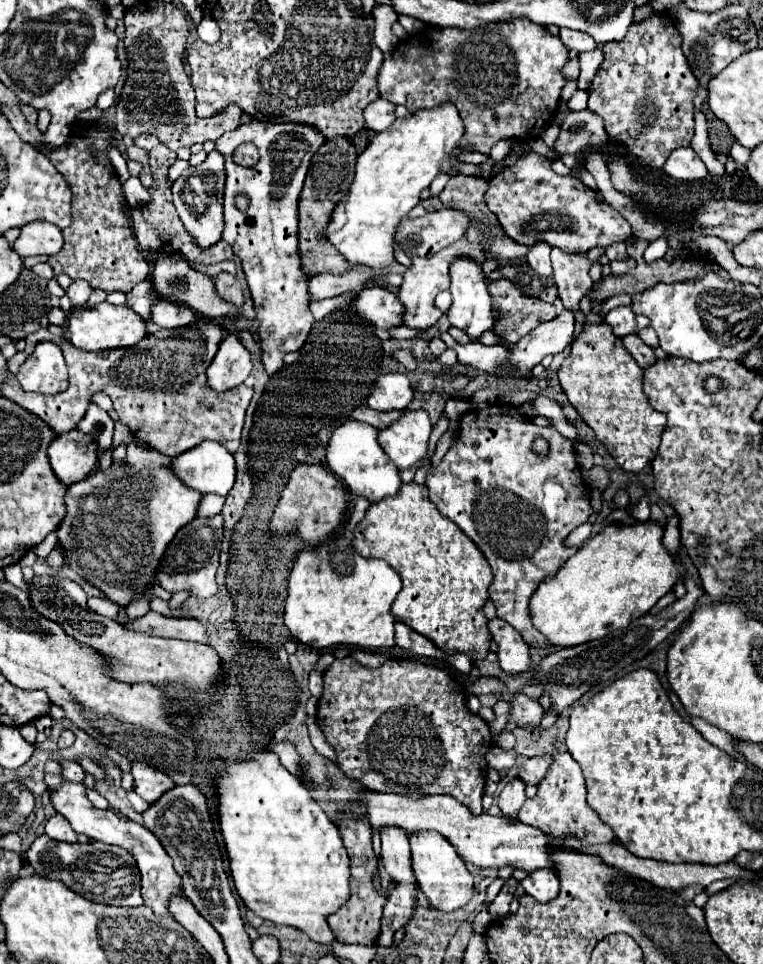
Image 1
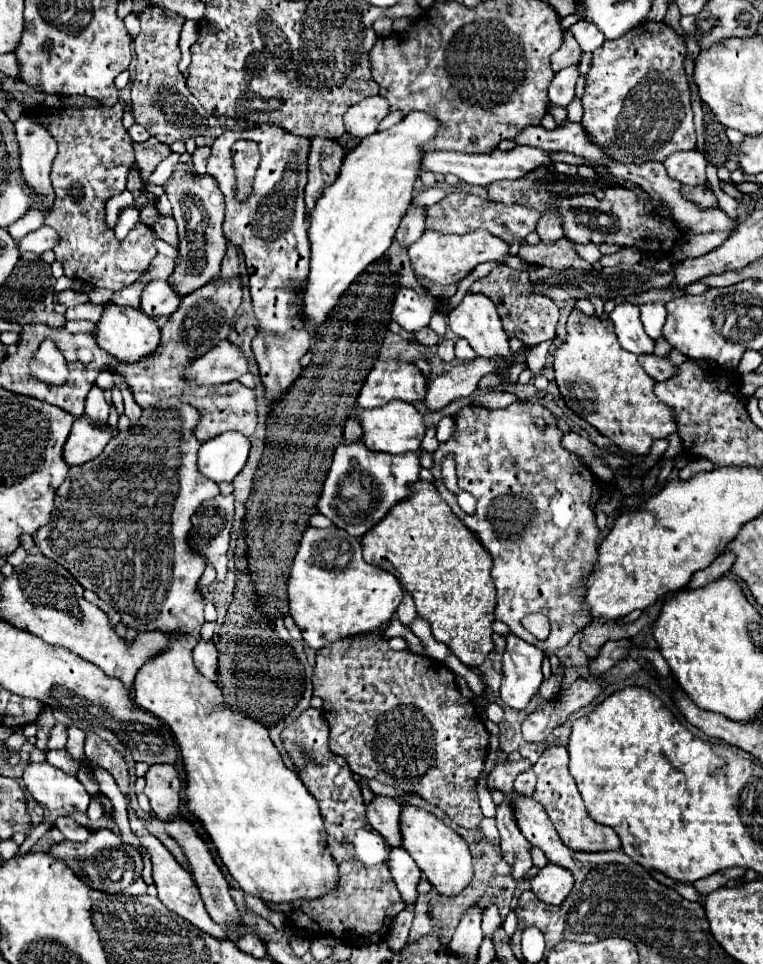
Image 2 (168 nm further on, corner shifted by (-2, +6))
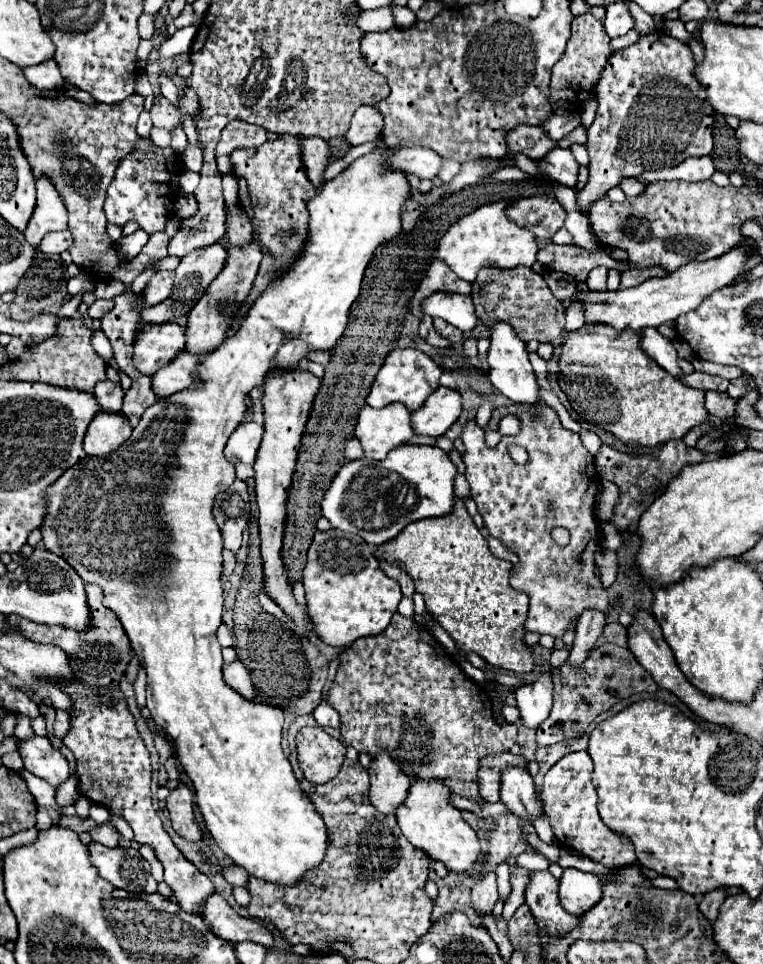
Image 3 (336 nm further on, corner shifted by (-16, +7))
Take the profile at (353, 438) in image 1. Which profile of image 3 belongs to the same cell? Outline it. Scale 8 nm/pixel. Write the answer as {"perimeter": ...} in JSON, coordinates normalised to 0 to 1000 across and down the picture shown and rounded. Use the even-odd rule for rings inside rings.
{"perimeter":[[[527,462],[503,478],[464,476],[446,484],[425,520],[422,534],[435,547],[472,555],[485,565],[519,557],[535,543],[590,532],[595,520],[598,484],[587,472],[564,462]]]}

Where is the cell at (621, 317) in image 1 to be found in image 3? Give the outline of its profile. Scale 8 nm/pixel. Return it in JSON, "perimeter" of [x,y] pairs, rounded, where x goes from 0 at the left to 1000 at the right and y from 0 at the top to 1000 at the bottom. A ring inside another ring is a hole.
{"perimeter":[[[841,341],[841,350],[839,350],[839,362],[855,370],[868,383],[873,383],[878,389],[883,391],[891,391],[891,387],[902,387],[902,385],[910,385],[907,379],[899,374],[899,372],[891,372],[886,362],[883,362],[883,356],[873,350],[868,350],[862,345],[862,341]]]}

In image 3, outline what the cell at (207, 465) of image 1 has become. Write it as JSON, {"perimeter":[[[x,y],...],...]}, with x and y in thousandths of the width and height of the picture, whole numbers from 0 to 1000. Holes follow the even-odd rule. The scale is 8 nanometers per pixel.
{"perimeter":[[[328,437],[312,441],[312,445],[301,451],[296,464],[294,464],[294,474],[301,480],[320,480],[320,482],[333,482],[336,470],[343,457],[343,447],[346,443]]]}

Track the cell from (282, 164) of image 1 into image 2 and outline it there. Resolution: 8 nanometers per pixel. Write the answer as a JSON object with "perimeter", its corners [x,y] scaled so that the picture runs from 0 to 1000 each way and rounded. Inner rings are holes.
{"perimeter":[[[343,129],[320,137],[296,135],[278,149],[278,160],[273,164],[273,180],[286,187],[296,210],[294,243],[320,261],[325,276],[333,326],[341,334],[341,342],[330,353],[330,363],[338,376],[351,419],[359,419],[362,413],[370,413],[370,407],[375,407],[393,390],[393,371],[404,365],[409,351],[404,340],[396,338],[393,328],[393,299],[401,293],[406,274],[398,214],[404,156],[404,143],[377,139],[364,131]],[[309,145],[333,145],[341,154],[341,170],[330,189],[330,201],[320,210],[309,207],[309,180],[301,160]]]}

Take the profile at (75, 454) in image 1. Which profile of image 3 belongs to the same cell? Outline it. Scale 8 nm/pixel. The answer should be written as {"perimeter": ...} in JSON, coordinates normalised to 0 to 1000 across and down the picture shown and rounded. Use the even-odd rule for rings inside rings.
{"perimeter":[[[131,426],[115,441],[110,453],[110,468],[115,472],[144,472],[149,470],[173,449],[170,437],[160,428]]]}

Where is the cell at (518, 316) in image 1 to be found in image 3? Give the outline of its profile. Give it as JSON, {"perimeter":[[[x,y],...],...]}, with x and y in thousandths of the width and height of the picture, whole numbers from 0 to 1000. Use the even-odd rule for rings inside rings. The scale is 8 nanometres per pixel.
{"perimeter":[[[695,277],[679,279],[632,279],[619,294],[619,310],[624,325],[632,333],[666,333],[687,356],[705,352],[708,356],[721,356],[737,348],[742,337],[742,321],[718,300],[710,285],[700,283]]]}

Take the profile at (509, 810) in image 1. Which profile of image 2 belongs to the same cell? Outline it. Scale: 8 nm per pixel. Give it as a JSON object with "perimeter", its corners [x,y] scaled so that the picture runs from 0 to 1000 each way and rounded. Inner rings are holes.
{"perimeter":[[[663,826],[663,830],[650,838],[650,855],[655,861],[655,869],[658,869],[655,871],[658,890],[671,900],[668,909],[676,915],[687,915],[689,905],[697,900],[697,890],[695,890],[697,876],[689,869],[684,869],[684,863],[676,857],[668,830],[671,830],[671,826]]]}

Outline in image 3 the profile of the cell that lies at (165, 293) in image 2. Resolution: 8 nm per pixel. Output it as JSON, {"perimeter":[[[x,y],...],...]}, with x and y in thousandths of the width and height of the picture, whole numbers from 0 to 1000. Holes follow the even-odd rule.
{"perimeter":[[[207,281],[189,300],[191,316],[207,316],[223,308],[228,294],[228,281]]]}

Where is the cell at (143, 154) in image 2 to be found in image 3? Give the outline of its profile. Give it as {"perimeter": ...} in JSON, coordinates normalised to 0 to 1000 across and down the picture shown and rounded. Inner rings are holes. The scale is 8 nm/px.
{"perimeter":[[[199,134],[197,144],[199,144],[199,148],[207,150],[207,152],[223,152],[223,138],[215,136],[215,134]]]}

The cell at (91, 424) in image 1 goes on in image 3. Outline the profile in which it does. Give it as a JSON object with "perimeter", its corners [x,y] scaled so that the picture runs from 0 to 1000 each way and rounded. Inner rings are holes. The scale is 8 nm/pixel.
{"perimeter":[[[134,395],[123,404],[123,412],[126,412],[126,418],[131,420],[134,426],[155,428],[160,424],[160,412],[163,412],[163,408],[160,408],[160,404],[157,404],[155,397]]]}

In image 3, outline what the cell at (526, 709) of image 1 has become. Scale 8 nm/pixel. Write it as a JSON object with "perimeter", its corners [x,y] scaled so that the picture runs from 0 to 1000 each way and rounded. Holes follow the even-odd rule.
{"perimeter":[[[768,632],[765,640],[760,640],[760,648],[755,648],[755,663],[752,669],[747,671],[747,682],[744,686],[750,690],[760,690],[768,686],[773,673],[781,669],[784,661],[789,659],[794,648],[794,640],[786,634]]]}

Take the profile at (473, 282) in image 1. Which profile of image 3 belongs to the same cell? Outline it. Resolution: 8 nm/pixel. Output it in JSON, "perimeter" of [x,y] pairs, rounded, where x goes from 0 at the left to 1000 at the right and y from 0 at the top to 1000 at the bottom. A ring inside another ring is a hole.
{"perimeter":[[[647,333],[647,335],[634,335],[634,341],[642,345],[642,362],[640,362],[640,391],[645,399],[658,406],[666,414],[674,418],[705,418],[705,397],[700,383],[692,374],[692,362],[689,356],[676,348],[676,343],[663,335],[663,333]]]}

